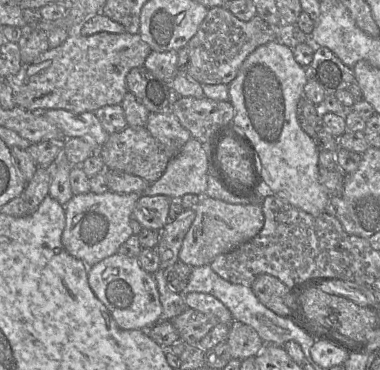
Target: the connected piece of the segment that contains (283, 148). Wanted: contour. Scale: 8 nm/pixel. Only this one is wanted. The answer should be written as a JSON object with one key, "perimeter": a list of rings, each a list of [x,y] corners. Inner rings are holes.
{"perimeter":[[[278,39],[257,47],[229,84],[229,97],[235,109],[229,128],[252,144],[261,161],[262,179],[274,195],[319,216],[325,212],[330,196],[319,182],[317,141],[301,128],[297,118],[297,104],[305,96],[306,83],[306,68],[294,59],[293,48]]]}

